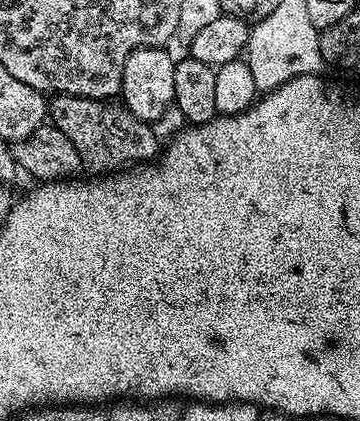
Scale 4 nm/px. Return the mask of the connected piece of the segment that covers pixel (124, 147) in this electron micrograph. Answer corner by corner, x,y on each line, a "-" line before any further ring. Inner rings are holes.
54,94
48,102
48,118
68,140
72,140
72,144
76,144
82,165
94,173
91,175
109,176
139,164
153,163
159,157
160,142
158,146
155,127
132,116
132,112
117,101

